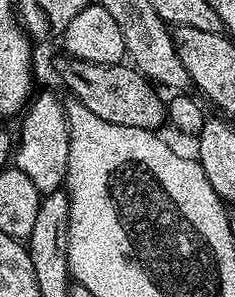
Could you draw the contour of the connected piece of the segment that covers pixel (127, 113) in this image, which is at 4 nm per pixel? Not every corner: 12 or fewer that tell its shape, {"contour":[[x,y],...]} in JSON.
{"contour":[[68,55],[57,73],[91,115],[160,130],[167,105],[132,64]]}

